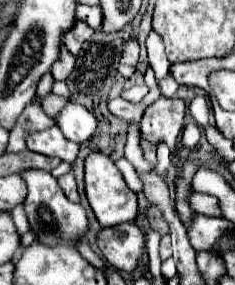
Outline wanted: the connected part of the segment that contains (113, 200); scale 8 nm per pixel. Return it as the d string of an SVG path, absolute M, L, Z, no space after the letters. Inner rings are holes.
M90 153L86 159L86 167L84 167L86 175L86 195L90 201L90 207L96 213L96 219L100 221L102 227L114 227L120 223L128 223L134 221L138 215L138 199L136 193L128 189L128 185L124 183L122 173L118 171L118 167L114 165L112 159L108 159L102 153Z

